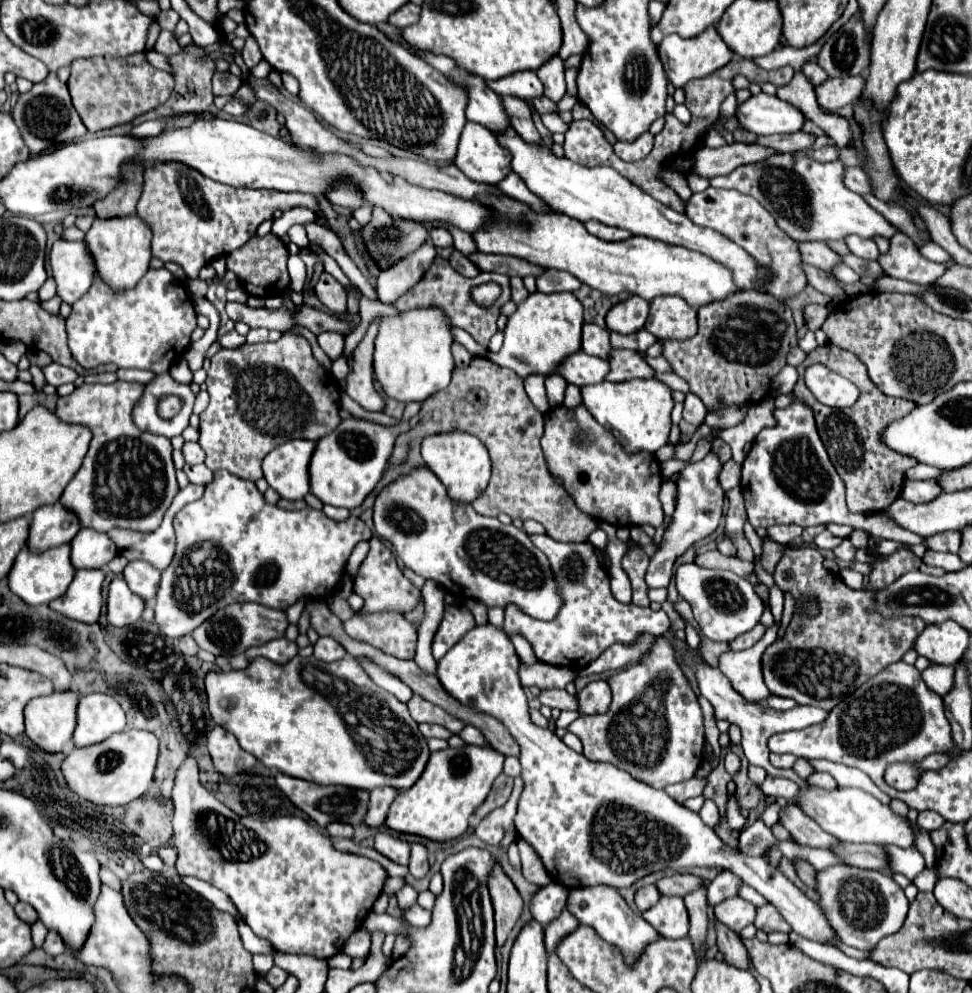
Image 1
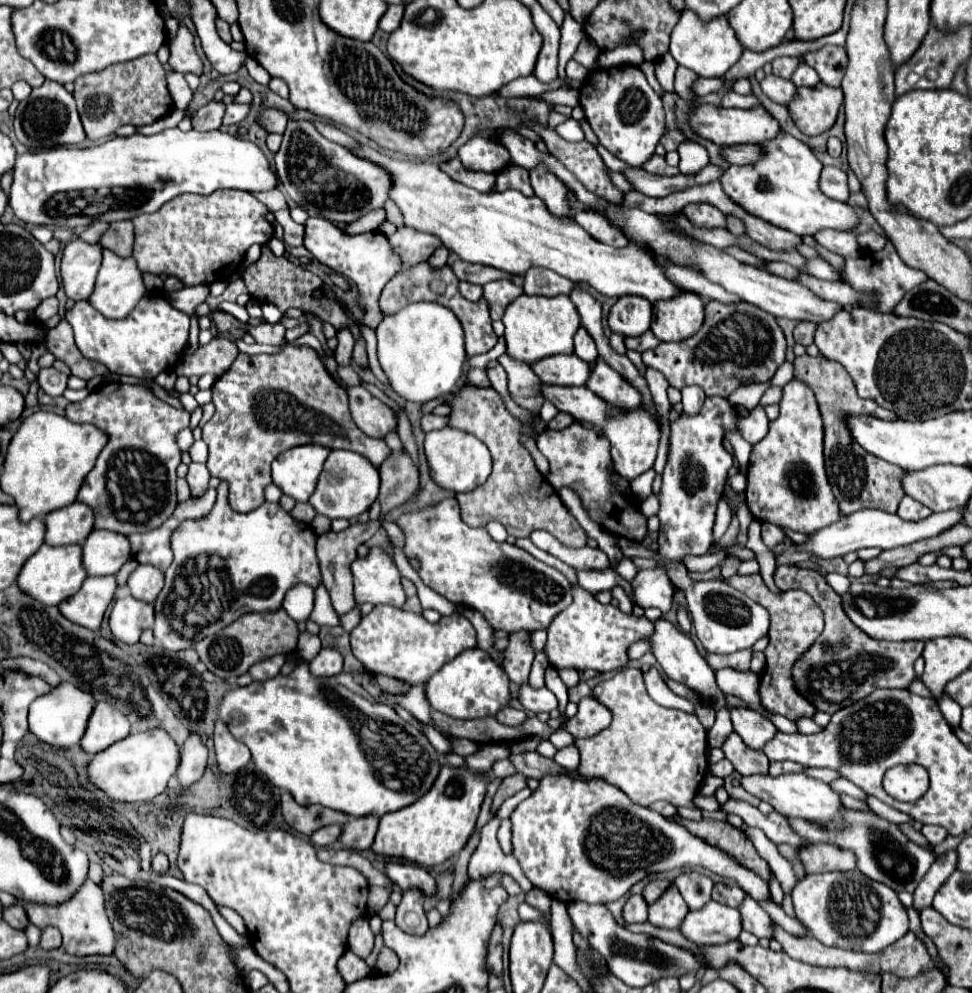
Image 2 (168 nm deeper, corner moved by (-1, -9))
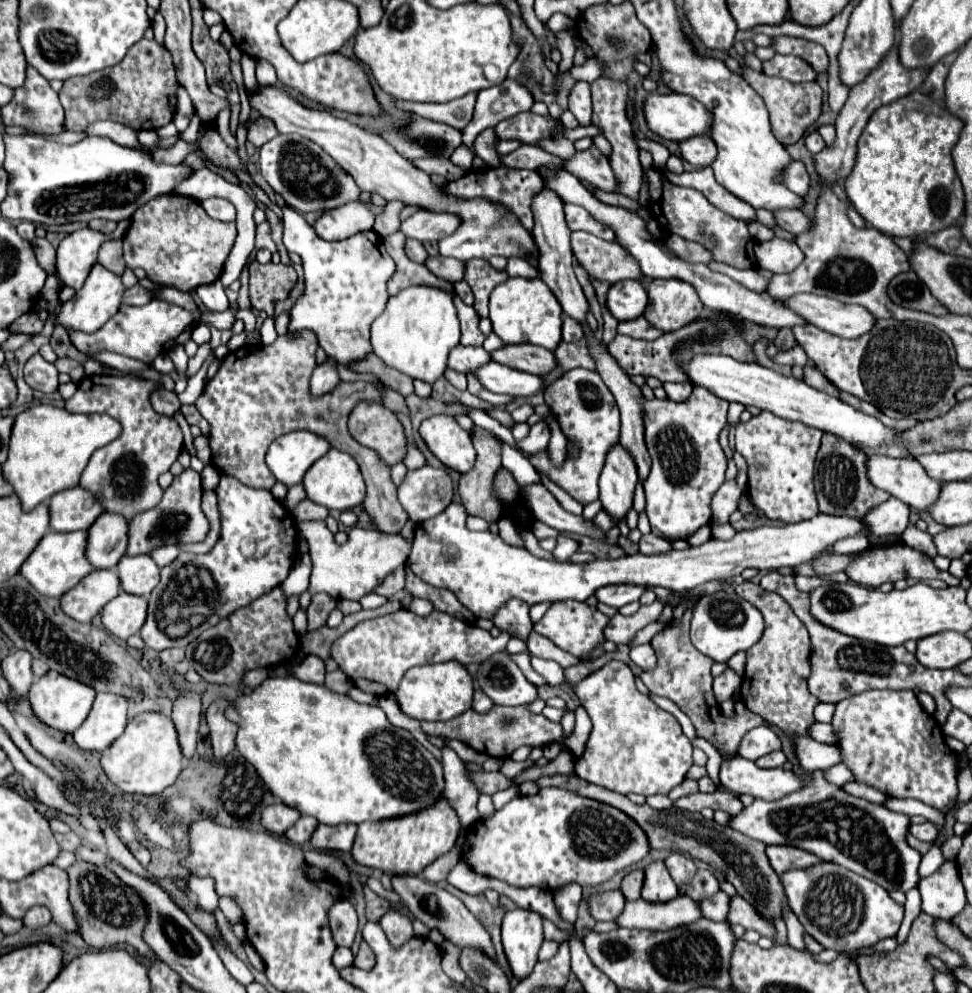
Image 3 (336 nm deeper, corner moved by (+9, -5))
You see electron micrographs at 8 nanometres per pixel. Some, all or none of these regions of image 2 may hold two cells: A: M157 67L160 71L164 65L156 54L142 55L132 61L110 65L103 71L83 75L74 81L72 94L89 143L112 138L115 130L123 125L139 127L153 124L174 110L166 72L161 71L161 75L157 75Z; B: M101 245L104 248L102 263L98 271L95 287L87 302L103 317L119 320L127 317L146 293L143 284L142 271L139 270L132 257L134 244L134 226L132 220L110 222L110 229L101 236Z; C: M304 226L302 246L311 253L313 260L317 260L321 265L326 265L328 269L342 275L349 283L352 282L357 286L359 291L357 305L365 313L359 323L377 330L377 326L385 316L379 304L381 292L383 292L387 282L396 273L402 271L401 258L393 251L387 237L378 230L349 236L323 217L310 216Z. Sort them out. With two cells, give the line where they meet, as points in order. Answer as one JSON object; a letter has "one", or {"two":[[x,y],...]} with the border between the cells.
{"A":"one","B":{"two":[[104,249],[108,248],[122,257],[131,256]]},"C":"one"}

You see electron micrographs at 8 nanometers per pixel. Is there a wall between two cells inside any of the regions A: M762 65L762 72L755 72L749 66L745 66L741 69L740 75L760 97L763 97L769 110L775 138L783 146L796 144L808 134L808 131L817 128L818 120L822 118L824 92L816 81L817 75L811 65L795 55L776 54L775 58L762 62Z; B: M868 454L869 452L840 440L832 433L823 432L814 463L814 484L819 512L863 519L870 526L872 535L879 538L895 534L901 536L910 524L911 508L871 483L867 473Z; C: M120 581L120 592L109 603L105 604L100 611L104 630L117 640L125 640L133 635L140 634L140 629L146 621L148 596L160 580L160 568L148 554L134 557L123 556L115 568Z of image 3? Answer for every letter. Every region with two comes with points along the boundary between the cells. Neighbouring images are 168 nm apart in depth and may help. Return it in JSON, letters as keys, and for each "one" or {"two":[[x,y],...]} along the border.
{"A":{"two":[[762,72],[769,76],[776,76],[796,83],[815,81]]},"B":{"two":[[891,495],[875,506],[863,519]]},"C":{"two":[[120,590],[122,589],[147,598]]}}

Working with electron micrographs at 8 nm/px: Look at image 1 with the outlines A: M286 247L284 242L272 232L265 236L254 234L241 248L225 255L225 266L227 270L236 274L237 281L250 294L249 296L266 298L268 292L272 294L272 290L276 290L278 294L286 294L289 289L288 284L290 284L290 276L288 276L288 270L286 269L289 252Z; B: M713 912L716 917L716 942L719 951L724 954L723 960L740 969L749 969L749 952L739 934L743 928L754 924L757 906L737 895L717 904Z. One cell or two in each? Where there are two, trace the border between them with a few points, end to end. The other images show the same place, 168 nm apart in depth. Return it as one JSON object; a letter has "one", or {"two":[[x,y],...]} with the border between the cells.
{"A":"one","B":{"two":[[716,920],[718,919],[738,934]]}}

